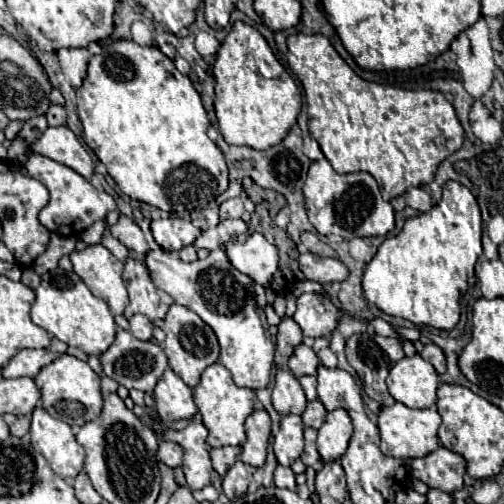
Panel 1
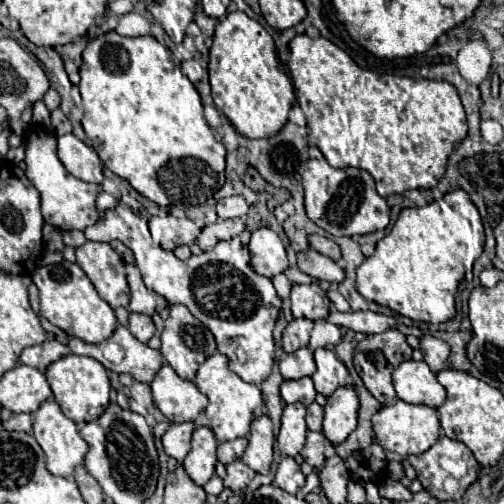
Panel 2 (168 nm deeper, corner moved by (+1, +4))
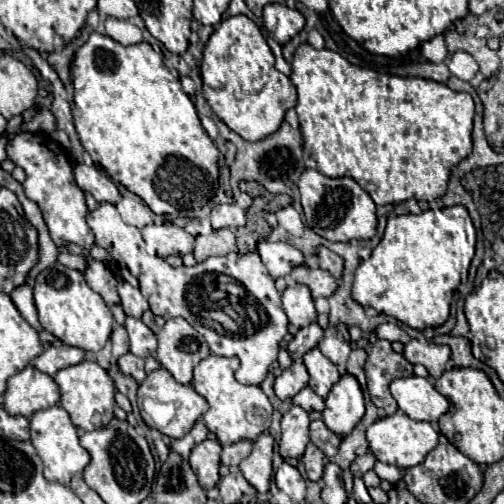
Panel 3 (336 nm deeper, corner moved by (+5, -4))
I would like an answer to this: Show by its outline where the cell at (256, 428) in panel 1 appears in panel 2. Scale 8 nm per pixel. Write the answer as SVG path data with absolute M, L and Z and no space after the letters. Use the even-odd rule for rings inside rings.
M260 416L252 422L248 448L242 456L244 464L248 464L258 474L268 474L272 464L272 448L274 448L274 432L272 420L268 416Z

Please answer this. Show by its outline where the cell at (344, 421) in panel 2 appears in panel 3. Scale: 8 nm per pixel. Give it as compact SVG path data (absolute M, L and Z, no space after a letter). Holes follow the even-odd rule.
M346 374L340 382L330 390L326 398L326 408L322 412L322 420L328 430L338 436L348 436L364 416L364 398L360 384L354 376Z

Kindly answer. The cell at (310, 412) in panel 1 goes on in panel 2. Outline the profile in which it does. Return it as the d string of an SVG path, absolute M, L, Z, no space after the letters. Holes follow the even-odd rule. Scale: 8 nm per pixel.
M316 402L308 406L308 416L306 416L306 424L310 430L314 432L322 432L322 418L324 418L324 410L322 406L318 406Z

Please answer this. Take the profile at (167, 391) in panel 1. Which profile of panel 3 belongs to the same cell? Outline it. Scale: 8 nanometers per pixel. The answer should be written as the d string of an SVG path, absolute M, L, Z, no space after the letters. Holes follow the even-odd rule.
M158 368L154 370L152 374L146 376L146 380L140 384L138 388L138 406L140 406L140 412L142 412L142 418L144 422L150 426L150 428L158 428L162 434L170 436L170 438L182 438L190 428L192 424L208 410L208 402L196 394L196 390L192 386L184 386L184 384L178 384L170 374L168 370L164 368ZM146 400L154 400L154 402L164 402L164 404L172 404L172 408L162 408L156 412L158 418L154 418L146 408L144 408L144 402Z

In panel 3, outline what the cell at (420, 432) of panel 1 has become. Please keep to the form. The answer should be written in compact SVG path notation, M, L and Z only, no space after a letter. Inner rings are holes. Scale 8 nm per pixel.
M396 412L392 416L380 418L376 420L368 430L366 430L366 438L370 444L370 452L386 464L394 464L402 470L412 468L416 464L420 464L426 454L438 446L438 432L434 430L434 426L430 422L420 422L420 420L412 420L408 418L404 412Z

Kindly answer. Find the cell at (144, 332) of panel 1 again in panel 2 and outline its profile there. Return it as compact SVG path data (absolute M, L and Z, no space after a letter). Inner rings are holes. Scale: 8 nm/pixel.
M136 312L130 314L128 330L130 330L132 336L134 336L136 340L140 340L140 342L148 342L148 340L154 336L154 332L156 332L152 318L146 316L146 314L136 314Z

